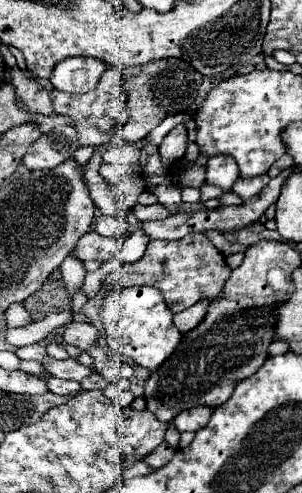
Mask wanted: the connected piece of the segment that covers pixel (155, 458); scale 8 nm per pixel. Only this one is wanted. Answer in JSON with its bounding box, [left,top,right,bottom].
[144,442,176,468]

